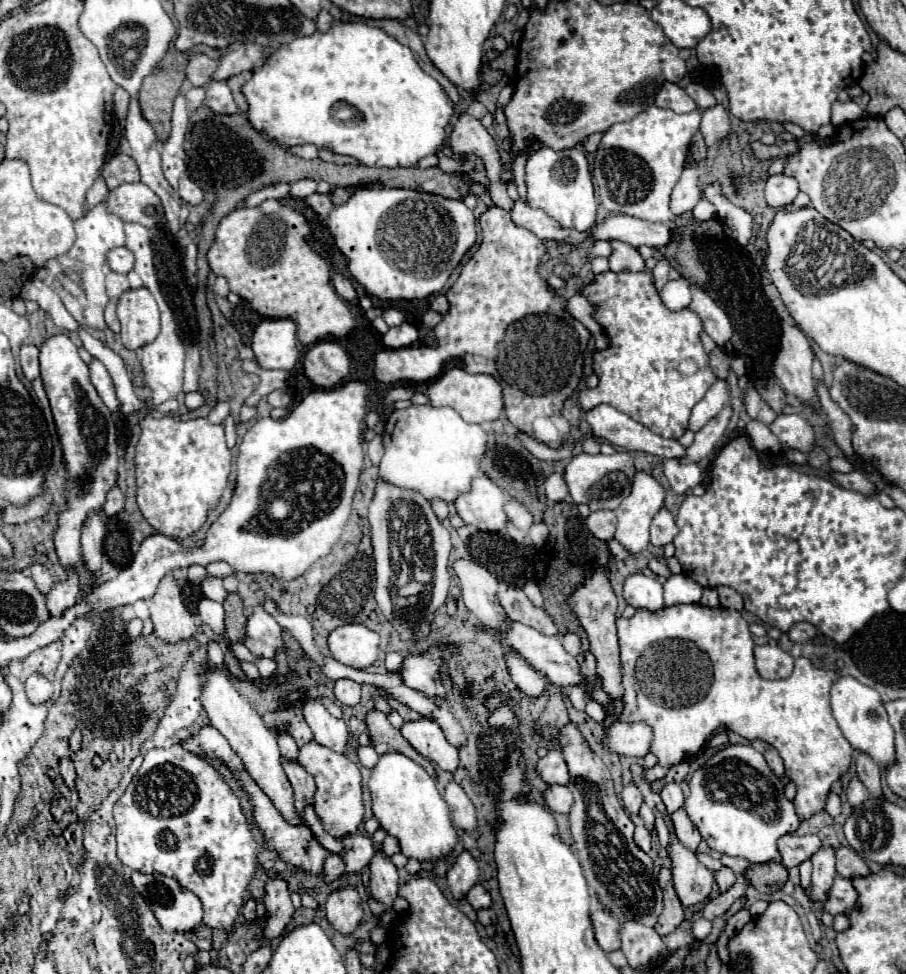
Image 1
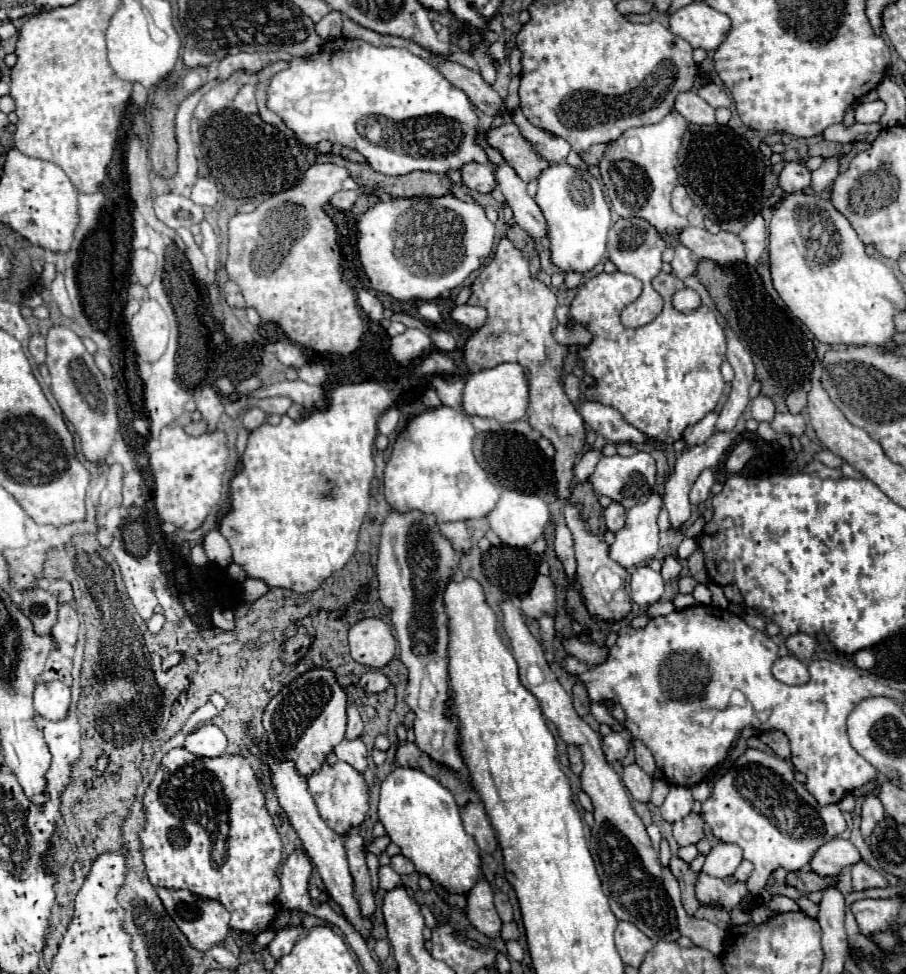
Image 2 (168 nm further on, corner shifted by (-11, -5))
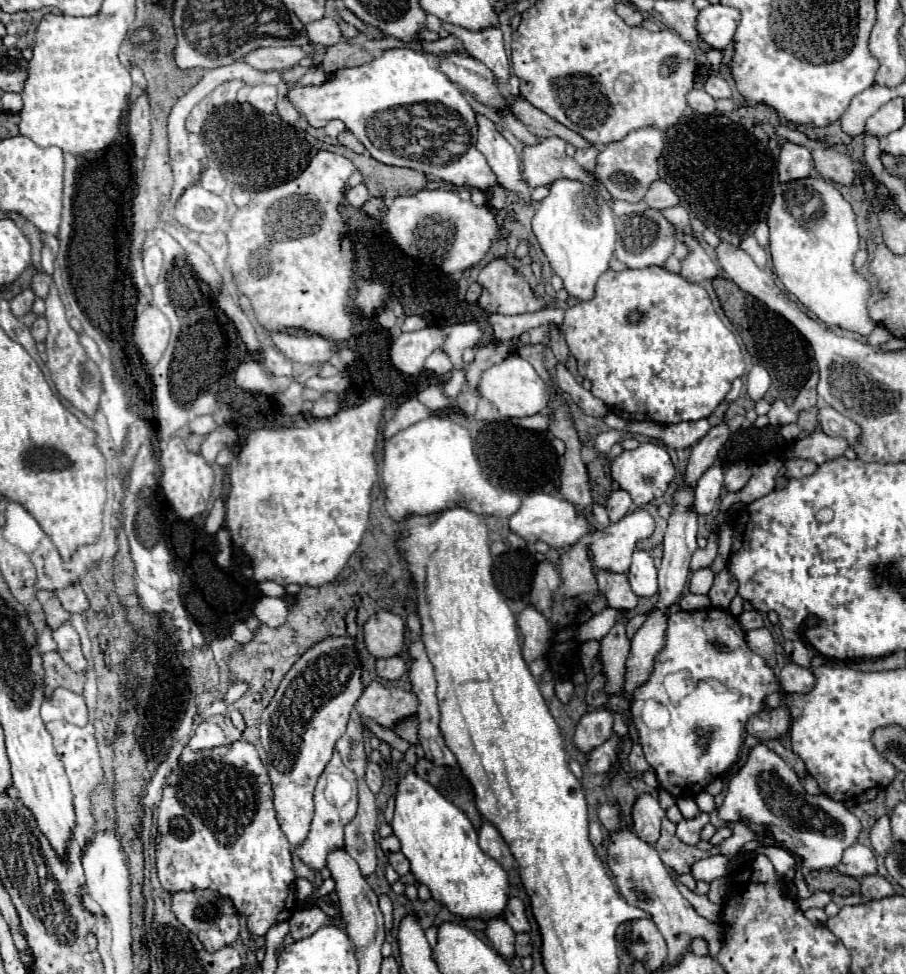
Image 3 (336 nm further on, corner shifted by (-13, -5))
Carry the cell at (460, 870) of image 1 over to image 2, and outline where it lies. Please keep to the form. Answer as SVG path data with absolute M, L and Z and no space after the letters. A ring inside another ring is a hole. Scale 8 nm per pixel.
M482 877L474 889L468 893L468 909L466 915L470 923L486 937L498 937L502 923L494 907L494 895L488 881Z

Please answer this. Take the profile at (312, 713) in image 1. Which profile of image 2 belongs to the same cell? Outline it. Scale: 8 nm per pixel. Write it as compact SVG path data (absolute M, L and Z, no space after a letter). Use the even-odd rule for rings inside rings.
M354 739L354 741L342 741L336 749L334 749L334 755L338 757L338 759L342 759L342 761L346 761L348 765L352 765L358 773L362 773L364 775L364 771L366 771L366 757L368 757L368 753L366 753L366 747L364 747L364 743L362 743L362 739Z

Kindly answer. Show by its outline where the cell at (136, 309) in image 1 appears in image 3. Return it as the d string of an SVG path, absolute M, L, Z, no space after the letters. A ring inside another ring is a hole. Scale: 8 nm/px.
M148 307L140 317L136 317L134 341L148 365L156 365L160 361L162 353L168 347L168 339L170 339L170 321L160 309Z

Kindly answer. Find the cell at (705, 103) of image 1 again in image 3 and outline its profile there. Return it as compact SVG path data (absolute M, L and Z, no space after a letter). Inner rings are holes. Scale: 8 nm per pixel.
M716 75L704 83L704 91L714 99L730 99L732 97L732 89L728 87L728 83Z

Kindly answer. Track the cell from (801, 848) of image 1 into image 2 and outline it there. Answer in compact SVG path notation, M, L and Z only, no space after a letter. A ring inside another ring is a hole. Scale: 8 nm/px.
M836 837L836 839L824 843L824 845L816 851L810 867L812 867L812 871L816 871L818 875L824 875L824 877L826 877L826 875L832 875L832 877L836 877L836 875L842 873L844 867L856 865L856 863L860 863L860 861L862 861L860 851L858 851L850 841Z

